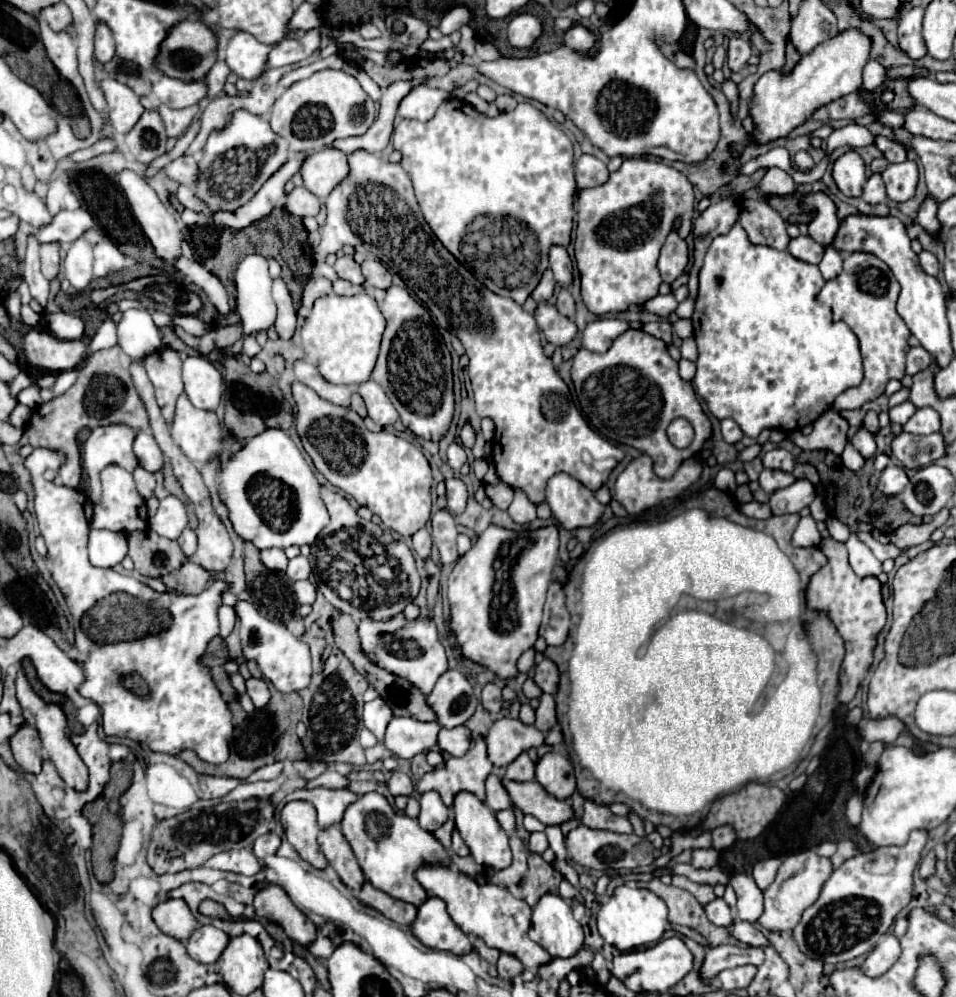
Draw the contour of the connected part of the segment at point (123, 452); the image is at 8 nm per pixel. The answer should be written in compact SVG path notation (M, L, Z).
M125 424L99 426L89 434L83 444L83 468L89 474L89 500L93 504L101 502L99 472L105 466L117 464L129 472L137 468L137 456L133 454L135 436L137 432Z

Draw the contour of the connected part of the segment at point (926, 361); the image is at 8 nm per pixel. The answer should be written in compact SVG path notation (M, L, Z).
M917 346L917 348L911 348L909 354L907 354L907 374L917 374L921 370L927 370L931 366L931 356L925 348Z

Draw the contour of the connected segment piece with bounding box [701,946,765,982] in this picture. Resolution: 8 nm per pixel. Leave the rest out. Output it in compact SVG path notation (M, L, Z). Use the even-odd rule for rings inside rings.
M717 946L717 948L706 948L705 962L701 968L703 980L713 980L721 970L725 968L735 968L743 964L753 964L761 966L765 960L763 948L753 948L753 946Z

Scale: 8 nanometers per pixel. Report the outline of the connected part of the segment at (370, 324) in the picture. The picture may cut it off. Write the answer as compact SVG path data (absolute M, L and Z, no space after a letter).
M327 294L325 298L317 298L309 318L301 326L301 346L305 350L305 360L315 364L321 376L333 384L351 386L367 382L377 362L383 330L385 318L373 296Z

